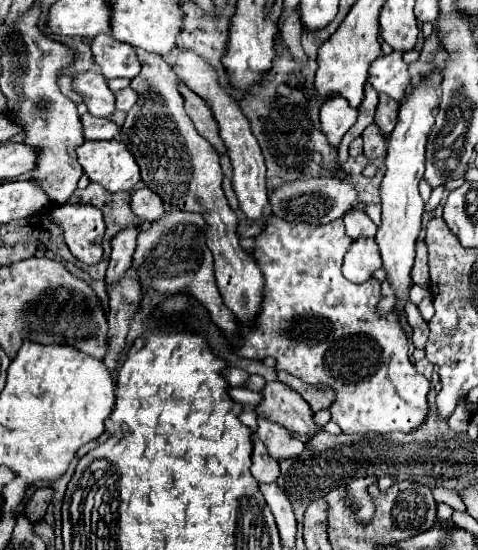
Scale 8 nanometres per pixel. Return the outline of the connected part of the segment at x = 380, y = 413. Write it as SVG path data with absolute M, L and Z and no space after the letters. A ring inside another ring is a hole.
M269 219L269 223L265 225L265 229L261 231L261 235L257 235L257 245L255 245L255 259L261 267L261 271L265 273L265 289L263 289L263 307L261 307L261 313L257 317L257 323L259 323L259 329L257 329L257 323L255 323L255 329L247 331L247 335L243 337L243 349L241 347L235 347L235 351L241 355L241 357L247 357L247 359L265 359L265 357L275 357L277 359L277 369L283 369L295 377L299 377L301 381L309 383L309 385L325 385L325 387L331 387L335 391L335 401L329 405L329 411L331 411L331 421L335 421L343 433L391 433L391 431L411 431L415 427L419 427L427 415L427 391L429 391L429 381L417 373L415 365L411 363L407 351L409 351L409 337L405 333L405 329L401 327L399 323L399 315L395 311L391 313L379 313L379 307L377 303L381 301L381 281L377 281L375 277L371 277L367 283L361 283L361 285L355 285L351 281L347 281L341 273L341 267L343 267L343 257L345 253L349 251L353 239L345 233L345 227L343 227L343 219L335 219L327 225L311 225L311 223L301 223L301 221L285 221L285 219Z

